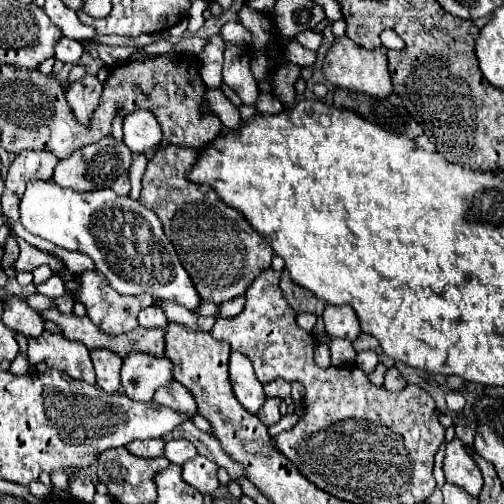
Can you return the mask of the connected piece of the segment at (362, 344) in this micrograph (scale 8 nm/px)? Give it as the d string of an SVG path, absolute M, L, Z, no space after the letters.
M360 334L354 342L352 342L354 350L360 352L360 350L378 350L378 340L370 334Z

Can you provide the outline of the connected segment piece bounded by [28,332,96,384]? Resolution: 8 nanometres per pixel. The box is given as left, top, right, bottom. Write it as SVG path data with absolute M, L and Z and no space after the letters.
M42 332L38 340L28 340L30 364L44 362L48 368L56 368L74 380L96 384L88 348L80 342L66 340L62 334Z

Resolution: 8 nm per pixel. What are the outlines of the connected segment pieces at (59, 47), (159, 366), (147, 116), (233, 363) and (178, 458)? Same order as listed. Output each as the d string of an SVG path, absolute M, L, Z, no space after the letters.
M62 38L62 40L56 44L56 60L70 62L70 64L78 64L82 54L84 54L84 48L82 48L82 44L76 42L76 40Z
M132 352L130 356L124 358L122 364L122 386L126 396L130 396L132 400L140 400L140 402L150 402L152 394L156 388L160 386L168 386L172 382L172 362L168 358L152 358L148 354L140 354L140 352Z
M136 110L124 118L124 142L134 154L160 146L162 132L152 112Z
M232 352L230 362L228 362L228 374L230 374L230 384L238 402L248 412L256 414L262 408L266 394L262 390L262 384L256 380L252 362L244 354Z
M168 440L166 446L164 446L164 456L172 462L172 464L178 464L182 466L186 460L194 458L198 452L194 448L192 442L188 440Z

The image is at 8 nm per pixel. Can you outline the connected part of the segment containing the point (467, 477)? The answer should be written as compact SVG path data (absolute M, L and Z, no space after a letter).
M454 438L446 446L446 456L444 456L444 476L448 484L454 484L468 492L470 496L478 496L482 490L482 474L478 470L476 460L466 452L464 444Z

